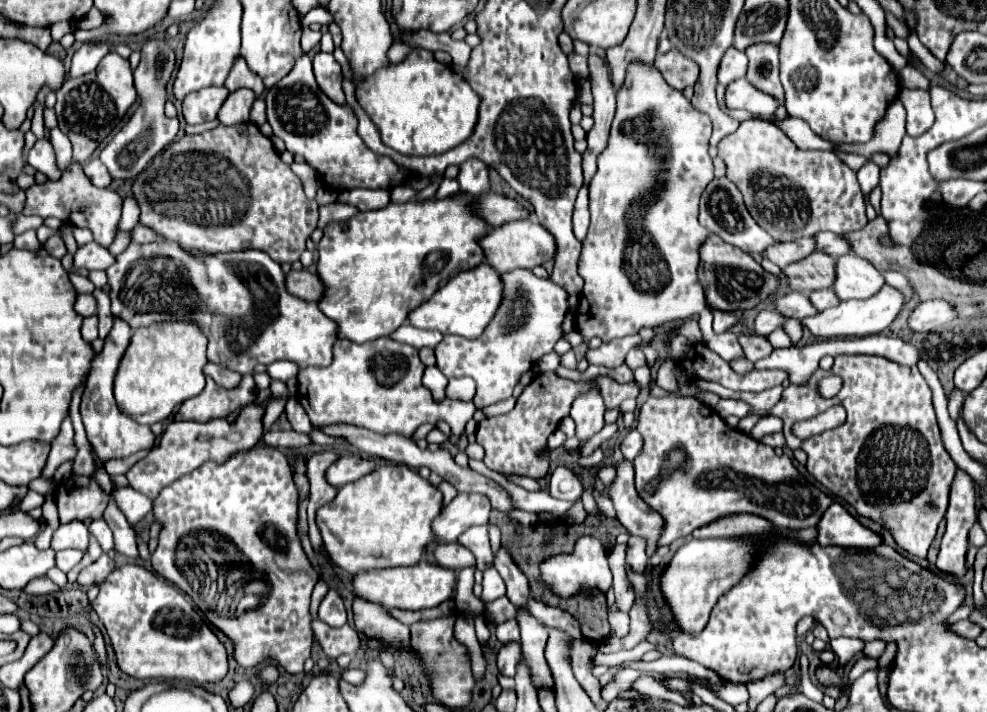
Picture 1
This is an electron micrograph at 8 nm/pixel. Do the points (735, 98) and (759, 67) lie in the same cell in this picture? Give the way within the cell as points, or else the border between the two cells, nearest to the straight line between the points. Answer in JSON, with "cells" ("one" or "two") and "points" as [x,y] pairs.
{"cells":"two","points":[[745,77],[754,88],[768,93],[779,101],[779,108],[776,110],[775,115]]}

